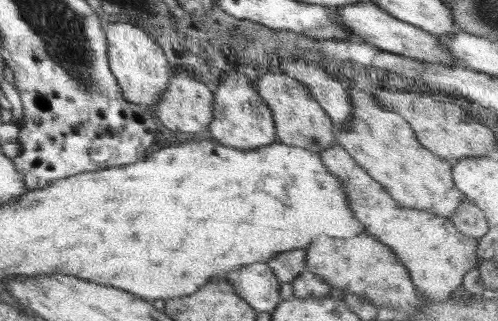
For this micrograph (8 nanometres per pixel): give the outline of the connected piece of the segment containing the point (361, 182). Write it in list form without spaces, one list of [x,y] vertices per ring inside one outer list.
[[[338,144],[328,147],[319,155],[327,169],[333,175],[337,175],[337,179],[341,179],[347,199],[349,199],[349,205],[351,205],[355,217],[365,225],[365,231],[391,248],[393,253],[398,256],[399,261],[409,270],[411,281],[415,283],[415,287],[425,297],[431,297],[435,301],[445,301],[461,285],[463,275],[469,273],[481,261],[481,258],[477,255],[478,240],[469,236],[464,237],[459,233],[454,223],[447,218],[427,210],[403,207],[395,202],[395,199],[387,193],[386,189],[383,189],[379,183],[375,183],[373,178],[369,177],[369,174],[358,163],[355,163],[355,160],[343,149],[343,146]]]

